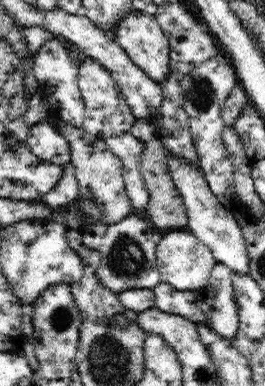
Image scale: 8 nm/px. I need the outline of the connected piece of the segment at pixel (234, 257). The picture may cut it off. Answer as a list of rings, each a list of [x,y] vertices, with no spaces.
[[[168,157],[167,166],[173,182],[176,184],[184,205],[187,209],[188,223],[186,229],[192,232],[214,254],[214,259],[220,264],[228,266],[233,274],[249,273],[249,259],[243,231],[234,215],[221,205],[221,201],[214,196],[206,184],[206,178],[200,168],[190,166],[188,162],[176,157]]]

